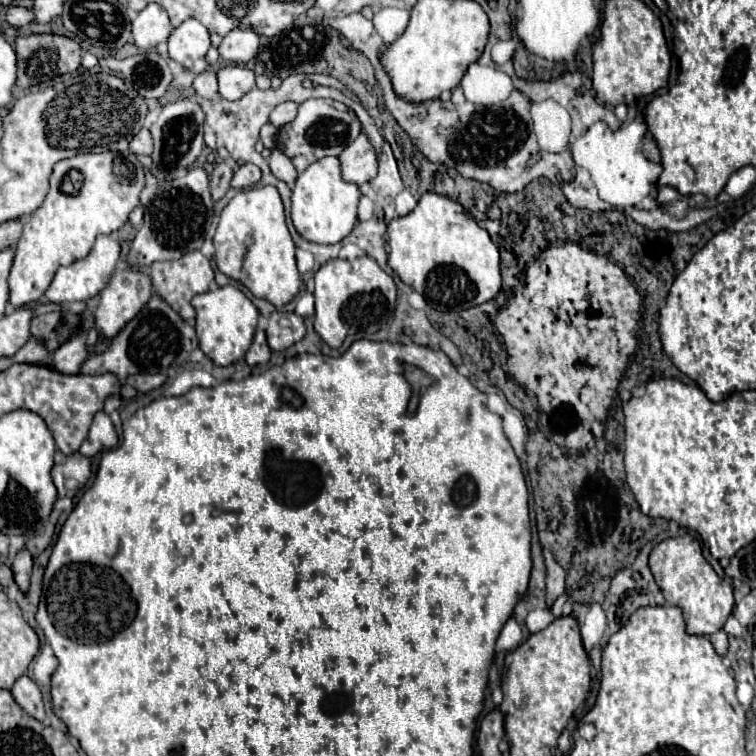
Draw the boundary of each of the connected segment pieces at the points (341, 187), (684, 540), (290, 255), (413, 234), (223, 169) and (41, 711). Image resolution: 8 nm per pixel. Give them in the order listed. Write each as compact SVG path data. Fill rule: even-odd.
M325 157L317 163L309 165L303 173L299 173L293 187L293 209L291 219L299 235L313 243L339 243L343 241L357 223L357 203L361 199L361 191L355 183L347 183L341 179L339 159Z
M683 535L661 541L657 547L653 547L649 555L649 567L667 603L683 611L689 635L707 637L723 629L727 617L733 611L733 587L723 579L719 579L719 575L703 557L701 545L695 537Z
M251 187L235 195L219 215L213 245L217 269L239 279L255 297L267 299L281 309L299 295L301 275L295 265L295 243L287 229L283 203L275 187Z
M425 193L409 215L397 217L387 225L387 235L391 247L389 267L437 311L477 307L493 299L501 289L497 245L461 203L445 195Z
M217 163L215 171L211 173L211 197L213 199L221 199L229 189L231 189L231 177L233 171L227 163Z
M21 675L13 689L11 689L15 701L35 719L43 721L45 719L45 707L43 707L43 697L41 697L41 691L39 687L27 677L27 675Z

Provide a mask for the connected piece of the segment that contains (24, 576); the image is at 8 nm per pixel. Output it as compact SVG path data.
M21 549L21 551L17 553L11 569L13 569L13 575L15 575L15 583L17 583L17 587L19 587L23 593L27 593L27 589L29 589L31 567L33 567L31 555L29 555L25 549Z

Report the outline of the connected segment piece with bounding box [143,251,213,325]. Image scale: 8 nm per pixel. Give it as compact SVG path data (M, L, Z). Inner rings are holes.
M189 251L177 261L157 261L143 269L153 279L153 293L161 295L187 323L195 323L195 309L191 305L191 299L199 293L207 293L209 285L213 281L213 269L211 261L201 251Z

